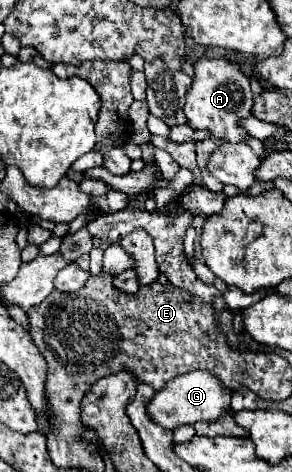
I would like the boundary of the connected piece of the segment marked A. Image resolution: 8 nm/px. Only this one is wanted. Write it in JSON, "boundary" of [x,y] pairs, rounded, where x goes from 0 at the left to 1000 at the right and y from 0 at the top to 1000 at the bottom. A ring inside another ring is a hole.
{"boundary":[[[682,123],[668,131],[668,165],[640,191],[640,212],[627,225],[627,237],[661,271],[709,271],[736,292],[825,301],[832,275],[812,263],[825,250],[860,246],[860,225],[866,199],[853,186],[853,165],[812,136],[777,123]]]}

